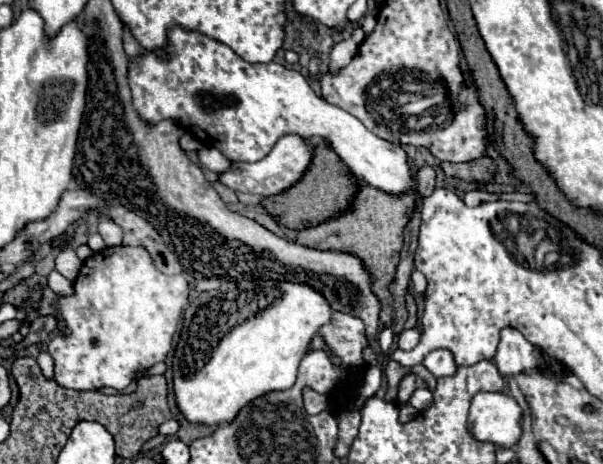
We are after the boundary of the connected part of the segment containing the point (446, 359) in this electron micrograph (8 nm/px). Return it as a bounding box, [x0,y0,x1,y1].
[422,349,456,377]

